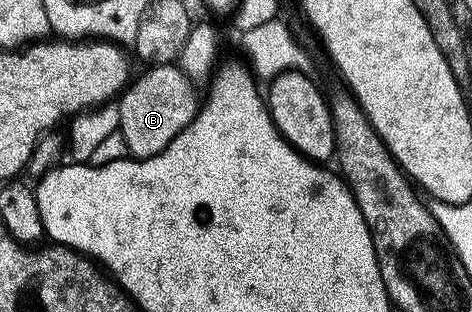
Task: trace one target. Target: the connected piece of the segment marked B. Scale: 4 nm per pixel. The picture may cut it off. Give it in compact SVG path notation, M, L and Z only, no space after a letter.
M156 65L148 70L152 71L146 72L140 80L137 78L118 99L118 135L121 140L124 138L124 143L128 146L127 154L138 160L161 155L195 121L198 114L197 88L179 66Z

